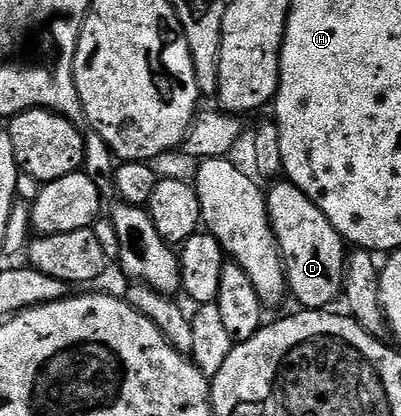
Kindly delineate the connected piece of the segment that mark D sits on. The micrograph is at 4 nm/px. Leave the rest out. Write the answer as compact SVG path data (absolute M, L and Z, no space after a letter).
M289 181L275 182L266 191L266 208L270 224L286 265L286 286L291 296L298 298L297 306L311 311L320 311L331 306L334 298L343 294L342 278L346 275L347 244L342 235L316 209L312 200Z

